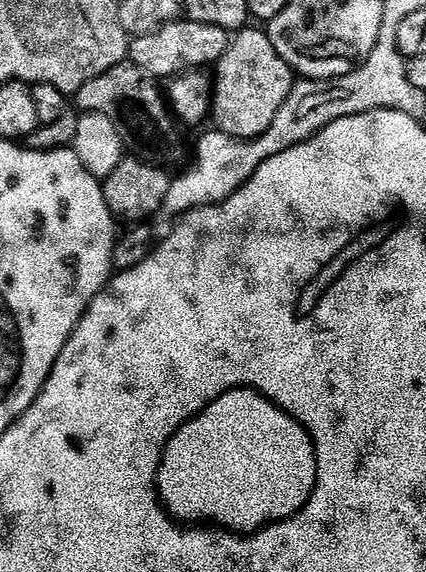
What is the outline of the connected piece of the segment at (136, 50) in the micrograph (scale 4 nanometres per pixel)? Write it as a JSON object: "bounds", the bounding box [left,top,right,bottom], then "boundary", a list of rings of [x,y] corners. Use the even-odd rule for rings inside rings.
{"bounds":[128,18,231,82],"boundary":[[[179,18],[160,26],[160,30],[133,37],[128,44],[128,60],[151,80],[166,82],[184,72],[206,70],[217,65],[218,60],[224,58],[224,50],[228,50],[230,37],[231,33],[220,26]]]}

